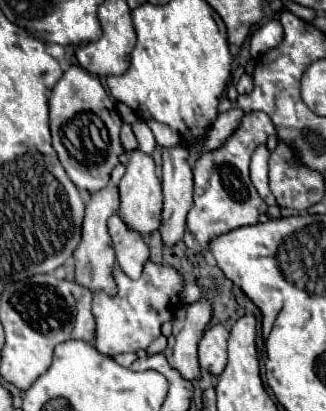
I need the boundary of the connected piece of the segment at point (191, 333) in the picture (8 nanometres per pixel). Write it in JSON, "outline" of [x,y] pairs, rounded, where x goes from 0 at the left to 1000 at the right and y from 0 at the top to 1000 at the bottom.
{"outline":[[[613,725],[589,740],[564,740],[534,764],[528,818],[515,822],[515,847],[503,866],[571,925],[613,920],[601,852],[644,774],[650,774],[650,740],[632,725]]]}

